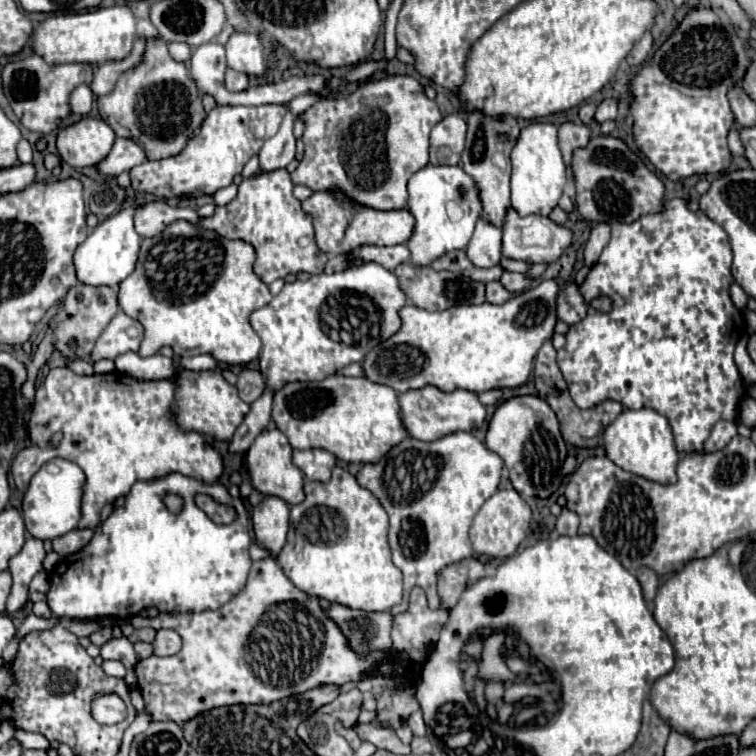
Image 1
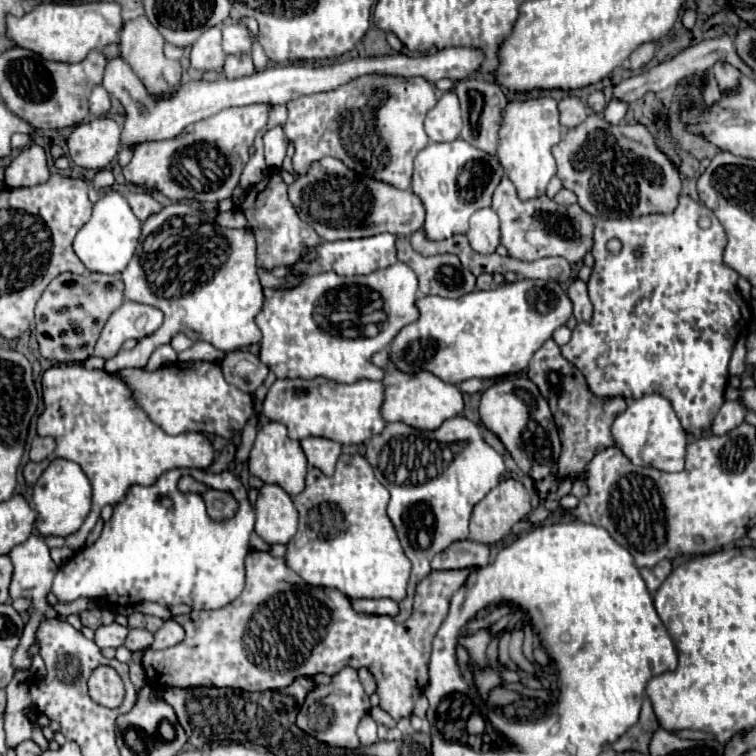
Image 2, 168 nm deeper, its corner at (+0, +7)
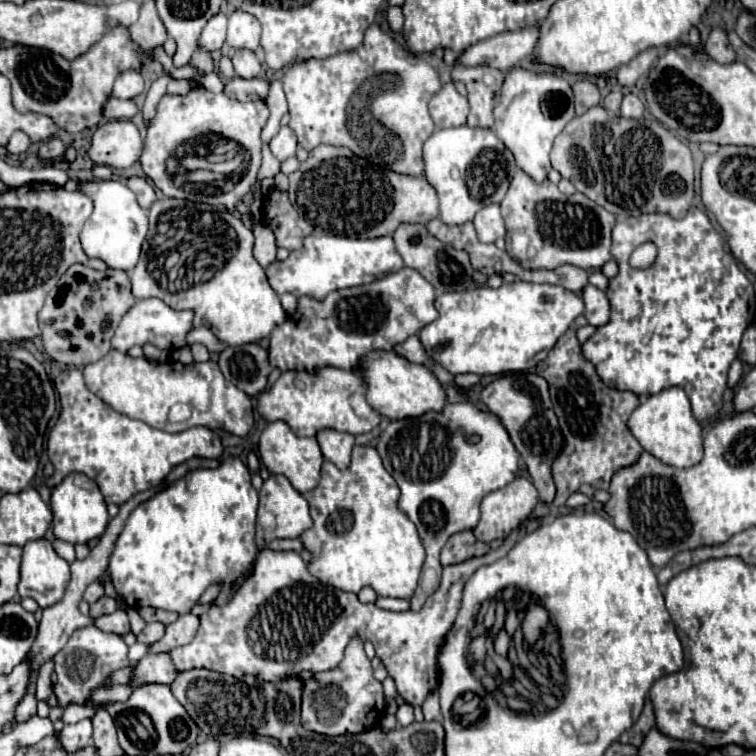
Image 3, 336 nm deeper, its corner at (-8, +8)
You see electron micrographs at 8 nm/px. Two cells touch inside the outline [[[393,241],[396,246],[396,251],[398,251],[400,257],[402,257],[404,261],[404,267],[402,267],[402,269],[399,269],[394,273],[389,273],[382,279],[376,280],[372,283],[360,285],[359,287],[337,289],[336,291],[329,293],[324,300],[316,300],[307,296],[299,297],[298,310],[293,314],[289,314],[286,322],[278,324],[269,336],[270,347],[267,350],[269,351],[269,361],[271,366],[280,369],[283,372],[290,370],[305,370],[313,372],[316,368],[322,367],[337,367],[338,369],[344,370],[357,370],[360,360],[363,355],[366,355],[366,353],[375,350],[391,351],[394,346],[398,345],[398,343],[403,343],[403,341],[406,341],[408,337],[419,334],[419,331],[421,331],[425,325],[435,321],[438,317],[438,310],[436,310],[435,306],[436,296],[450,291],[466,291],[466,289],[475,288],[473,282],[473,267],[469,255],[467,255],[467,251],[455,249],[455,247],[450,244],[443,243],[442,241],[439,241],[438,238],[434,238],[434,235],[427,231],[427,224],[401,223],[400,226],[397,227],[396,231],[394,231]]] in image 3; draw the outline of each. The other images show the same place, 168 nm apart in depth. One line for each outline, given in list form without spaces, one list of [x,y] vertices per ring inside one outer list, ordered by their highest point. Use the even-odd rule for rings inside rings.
[[[401,223],[393,234],[396,251],[404,261],[404,266],[415,269],[434,286],[435,294],[450,291],[466,291],[475,288],[473,267],[467,251],[455,249],[450,244],[439,241],[427,231],[427,224]]]
[[[404,266],[372,283],[332,291],[324,300],[299,297],[298,310],[289,314],[286,322],[278,324],[269,336],[270,364],[283,372],[313,372],[322,367],[357,370],[366,353],[391,351],[435,321],[436,296],[431,283],[415,269]]]

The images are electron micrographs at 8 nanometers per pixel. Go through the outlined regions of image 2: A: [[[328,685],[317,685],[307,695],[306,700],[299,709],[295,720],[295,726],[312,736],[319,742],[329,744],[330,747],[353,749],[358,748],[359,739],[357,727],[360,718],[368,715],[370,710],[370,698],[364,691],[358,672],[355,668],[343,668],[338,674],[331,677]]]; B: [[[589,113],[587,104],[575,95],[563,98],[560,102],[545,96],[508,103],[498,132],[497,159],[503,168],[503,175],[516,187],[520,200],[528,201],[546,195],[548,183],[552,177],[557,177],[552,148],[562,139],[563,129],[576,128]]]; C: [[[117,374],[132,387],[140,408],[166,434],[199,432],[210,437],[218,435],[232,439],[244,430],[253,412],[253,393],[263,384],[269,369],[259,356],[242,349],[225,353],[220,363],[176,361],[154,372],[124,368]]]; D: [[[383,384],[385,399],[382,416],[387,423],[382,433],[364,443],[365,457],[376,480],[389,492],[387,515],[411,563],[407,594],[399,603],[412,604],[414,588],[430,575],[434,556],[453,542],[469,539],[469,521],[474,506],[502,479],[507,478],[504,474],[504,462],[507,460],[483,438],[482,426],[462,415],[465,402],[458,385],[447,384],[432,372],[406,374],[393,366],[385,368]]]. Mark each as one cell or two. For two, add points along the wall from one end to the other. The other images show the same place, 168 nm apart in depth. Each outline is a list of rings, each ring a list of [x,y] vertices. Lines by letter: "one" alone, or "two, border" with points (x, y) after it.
A: one
B: two, border (557, 102), (558, 122), (563, 128)
C: two, border (219, 363), (218, 366), (223, 377), (229, 383), (252, 395)
D: two, border (461, 415), (449, 417), (437, 428), (429, 431), (416, 429), (400, 421), (387, 423)

